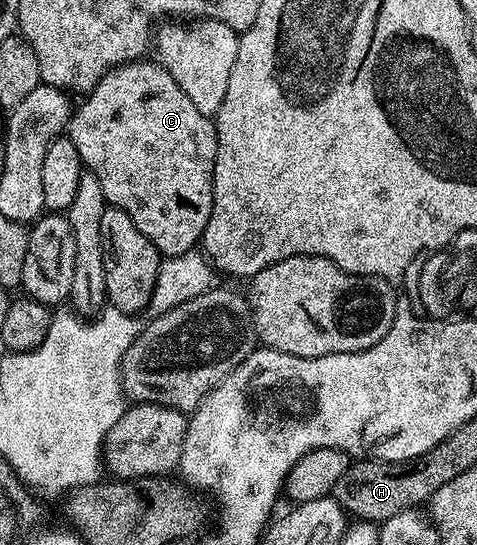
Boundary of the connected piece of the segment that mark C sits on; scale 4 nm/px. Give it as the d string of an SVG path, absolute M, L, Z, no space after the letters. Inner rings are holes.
M143 59L141 61L129 61L127 65L115 65L109 69L96 83L91 93L85 94L82 106L75 108L70 114L68 135L72 143L76 143L76 151L80 151L80 159L83 166L96 179L100 179L100 187L104 190L104 199L107 206L124 211L136 228L158 248L163 258L179 257L191 252L201 242L204 227L208 227L208 219L212 215L212 199L214 198L214 164L216 163L216 147L218 136L214 130L214 121L209 116L196 111L195 104L188 99L188 96L180 89L180 84L169 74L164 66L155 63L153 60Z

